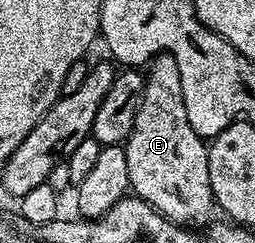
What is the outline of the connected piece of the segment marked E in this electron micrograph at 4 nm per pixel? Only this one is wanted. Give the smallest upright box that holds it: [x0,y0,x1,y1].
[123,53,216,227]

